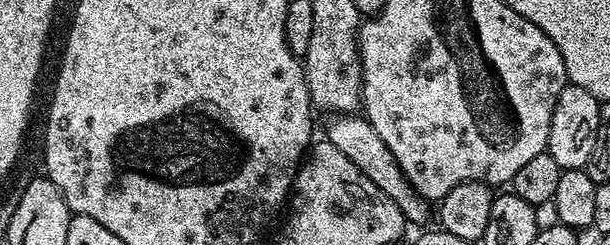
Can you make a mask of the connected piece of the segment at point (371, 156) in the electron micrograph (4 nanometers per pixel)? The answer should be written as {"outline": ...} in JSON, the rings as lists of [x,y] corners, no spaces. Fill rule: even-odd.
{"outline":[[[355,112],[336,114],[329,120],[331,122],[326,126],[325,141],[336,144],[336,148],[340,148],[340,152],[344,152],[344,156],[348,156],[348,160],[352,160],[352,164],[356,164],[356,168],[360,168],[360,172],[364,172],[364,176],[368,176],[372,184],[376,184],[376,188],[380,188],[380,192],[384,192],[384,196],[388,196],[388,200],[392,200],[396,208],[400,208],[403,219],[407,223],[422,222],[429,214],[431,217],[431,203],[414,191],[410,181],[402,175],[400,164],[396,164],[396,156],[392,156],[388,144],[380,140],[376,128],[372,128],[366,117]]]}

